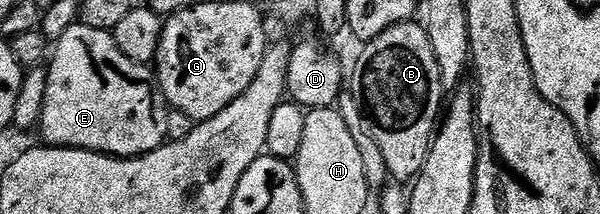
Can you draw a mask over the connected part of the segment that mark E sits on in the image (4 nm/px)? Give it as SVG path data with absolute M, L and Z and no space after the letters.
M79 21L76 22L70 29L66 29L66 33L62 33L60 39L55 40L54 54L51 56L46 70L48 72L46 101L42 105L42 117L40 118L38 135L44 138L41 140L43 140L47 146L73 147L79 151L97 151L103 155L115 155L117 159L132 159L135 155L145 155L154 149L158 149L168 139L168 134L166 133L166 117L168 116L169 108L160 105L160 108L156 111L156 99L158 103L158 84L153 68L138 61L130 61L130 57L126 57L122 54L118 49L116 37L113 32L103 31L102 29L90 29L90 25Z

